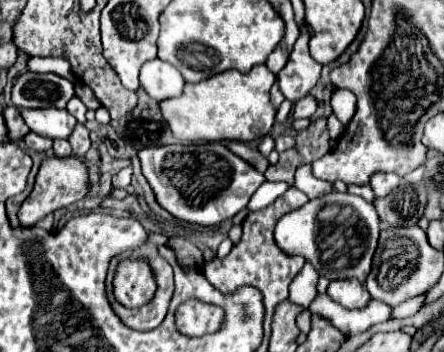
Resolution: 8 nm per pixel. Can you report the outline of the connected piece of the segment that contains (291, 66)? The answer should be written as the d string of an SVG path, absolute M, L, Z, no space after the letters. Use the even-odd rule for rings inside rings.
M304 23L286 67L278 73L280 89L284 97L290 101L298 101L306 97L320 79L322 65L312 59L308 51L308 41L310 41L310 31L308 31L308 25Z

